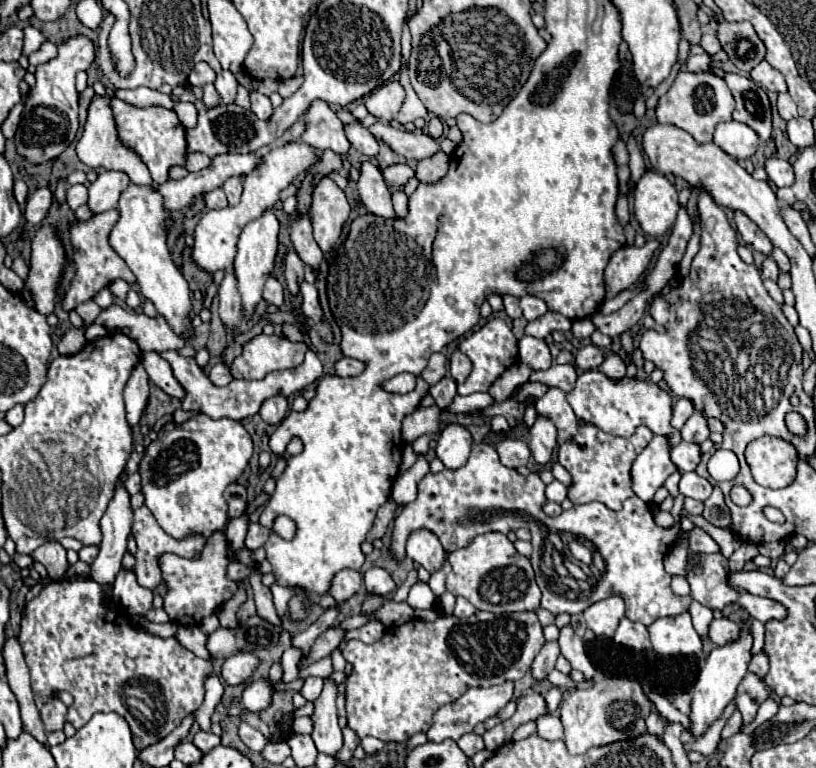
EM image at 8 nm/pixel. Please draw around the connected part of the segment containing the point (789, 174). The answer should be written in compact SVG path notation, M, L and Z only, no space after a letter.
M767 159L765 163L769 181L773 181L777 187L789 187L795 183L795 173L789 161L783 159Z

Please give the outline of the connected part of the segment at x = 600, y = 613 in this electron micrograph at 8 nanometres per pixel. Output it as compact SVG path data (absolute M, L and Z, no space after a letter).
M607 597L599 603L593 603L583 613L587 627L599 637L613 637L619 621L625 617L625 605L621 597Z

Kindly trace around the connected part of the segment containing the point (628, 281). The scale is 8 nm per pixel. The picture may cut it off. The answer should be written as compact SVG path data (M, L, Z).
M649 239L643 247L635 245L625 245L623 249L615 251L613 257L609 259L609 265L605 269L605 289L607 289L607 299L615 297L617 293L631 289L641 275L647 271L653 251L659 247L655 239Z

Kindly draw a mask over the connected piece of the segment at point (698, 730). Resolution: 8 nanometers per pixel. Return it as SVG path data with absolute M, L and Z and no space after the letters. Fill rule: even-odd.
M743 623L741 625L741 637L739 641L731 643L731 645L723 645L717 647L709 653L705 667L701 671L701 677L697 681L697 685L691 691L691 713L689 713L689 733L693 737L701 737L725 711L725 707L735 699L735 691L739 681L743 679L743 675L747 673L747 663L751 659L751 635L749 635L749 625Z

